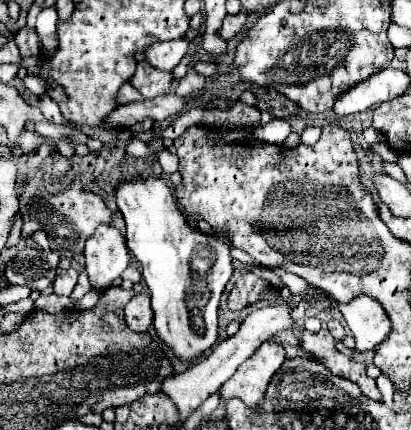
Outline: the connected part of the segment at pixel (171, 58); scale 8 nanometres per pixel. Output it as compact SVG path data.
M175 39L167 43L155 43L145 49L145 61L159 71L173 71L187 53L187 39Z

